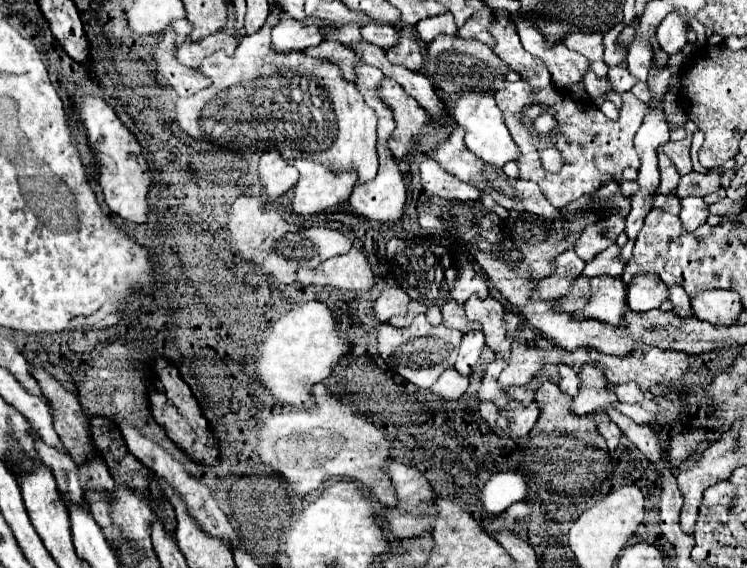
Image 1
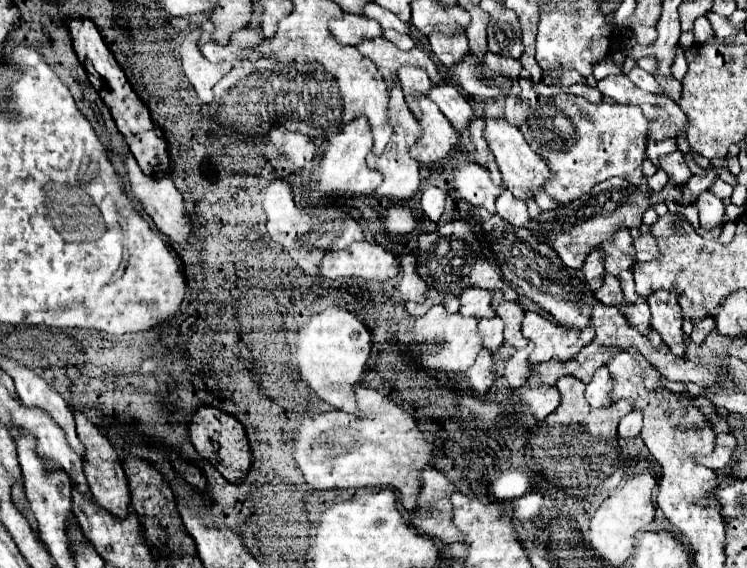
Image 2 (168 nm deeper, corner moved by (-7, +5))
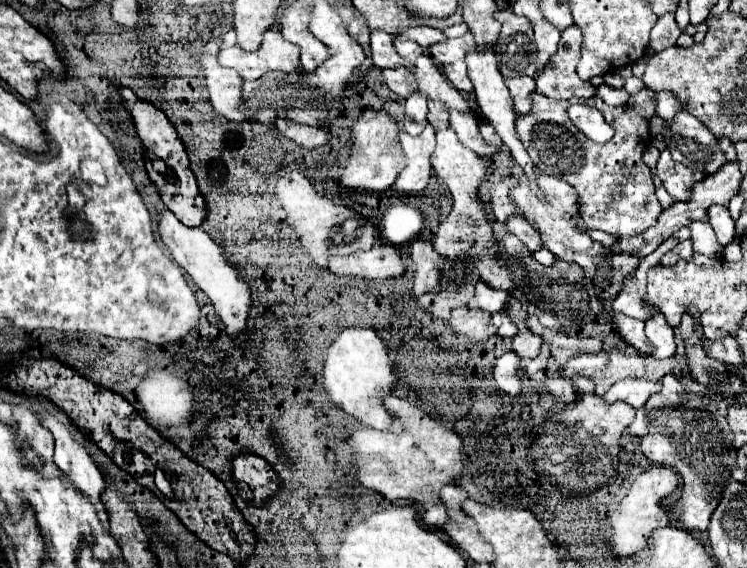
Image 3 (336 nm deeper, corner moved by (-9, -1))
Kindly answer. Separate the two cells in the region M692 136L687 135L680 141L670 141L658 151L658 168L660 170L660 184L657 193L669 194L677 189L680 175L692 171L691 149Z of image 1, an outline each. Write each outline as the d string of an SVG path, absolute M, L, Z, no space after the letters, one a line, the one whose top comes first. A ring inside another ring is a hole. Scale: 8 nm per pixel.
M687 135L680 141L670 141L664 147L660 147L660 151L664 151L664 154L669 156L673 161L675 169L680 175L689 174L692 171L692 160L689 150L691 149L692 136Z
M660 150L658 151L658 168L660 170L660 184L657 188L657 193L666 195L676 190L680 181L680 174L675 169L669 156Z

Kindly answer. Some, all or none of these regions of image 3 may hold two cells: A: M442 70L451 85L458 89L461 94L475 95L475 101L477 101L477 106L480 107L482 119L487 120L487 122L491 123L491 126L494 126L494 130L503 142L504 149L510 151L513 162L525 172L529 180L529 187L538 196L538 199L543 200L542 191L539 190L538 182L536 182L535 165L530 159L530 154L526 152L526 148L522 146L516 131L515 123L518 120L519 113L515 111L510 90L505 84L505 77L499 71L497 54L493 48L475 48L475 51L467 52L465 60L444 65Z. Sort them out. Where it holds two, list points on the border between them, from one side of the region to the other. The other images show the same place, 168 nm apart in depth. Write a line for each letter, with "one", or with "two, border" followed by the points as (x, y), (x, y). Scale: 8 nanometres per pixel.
A: two, border (465, 60), (467, 75), (473, 85), (474, 94)

